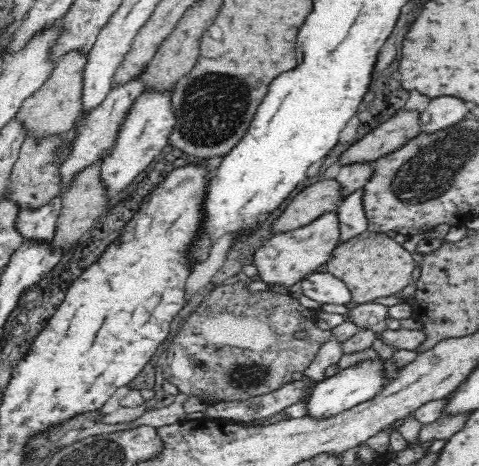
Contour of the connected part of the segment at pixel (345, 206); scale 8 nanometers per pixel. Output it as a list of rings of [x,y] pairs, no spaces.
[[[362,188],[356,190],[337,206],[336,213],[340,231],[337,245],[344,244],[367,230],[367,218],[361,199],[362,193]]]

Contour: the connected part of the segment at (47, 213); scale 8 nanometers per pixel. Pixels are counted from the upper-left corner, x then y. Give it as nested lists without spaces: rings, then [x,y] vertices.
[[[53,196],[39,207],[19,207],[16,227],[24,240],[52,240],[62,210],[61,196]]]

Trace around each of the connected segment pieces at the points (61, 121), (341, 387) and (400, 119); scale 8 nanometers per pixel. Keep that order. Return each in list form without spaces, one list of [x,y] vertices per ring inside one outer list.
[[[76,49],[62,55],[52,70],[50,78],[35,90],[23,103],[19,110],[18,119],[26,123],[28,135],[45,137],[46,135],[64,134],[75,127],[75,122],[82,113],[84,106],[84,70],[88,64],[88,53]]]
[[[377,356],[356,362],[352,366],[348,366],[348,368],[344,368],[344,370],[336,371],[334,376],[318,382],[314,387],[309,399],[308,416],[318,418],[334,416],[334,414],[348,410],[352,406],[374,399],[383,392],[383,389],[389,383],[400,377],[402,370],[403,368],[399,368],[392,361],[392,357],[382,358]]]
[[[398,111],[391,119],[381,123],[371,132],[340,153],[338,166],[372,163],[402,148],[416,138],[419,129],[419,114],[416,111]]]

